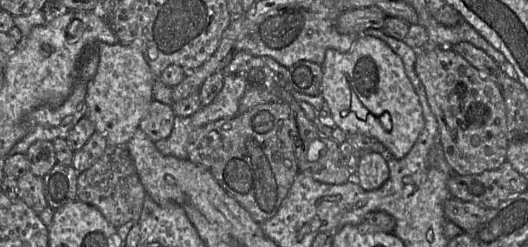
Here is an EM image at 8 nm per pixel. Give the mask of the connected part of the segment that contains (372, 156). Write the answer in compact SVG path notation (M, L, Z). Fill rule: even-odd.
M362 153L354 179L366 191L380 188L389 178L387 160L379 153Z

